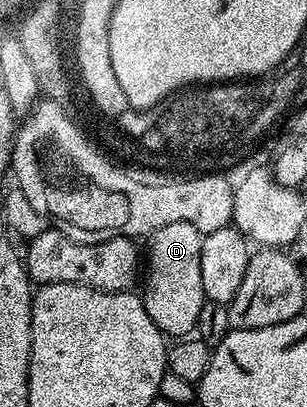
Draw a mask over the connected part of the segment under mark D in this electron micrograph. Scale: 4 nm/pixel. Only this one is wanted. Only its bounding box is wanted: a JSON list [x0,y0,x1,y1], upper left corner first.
[141,223,205,337]

